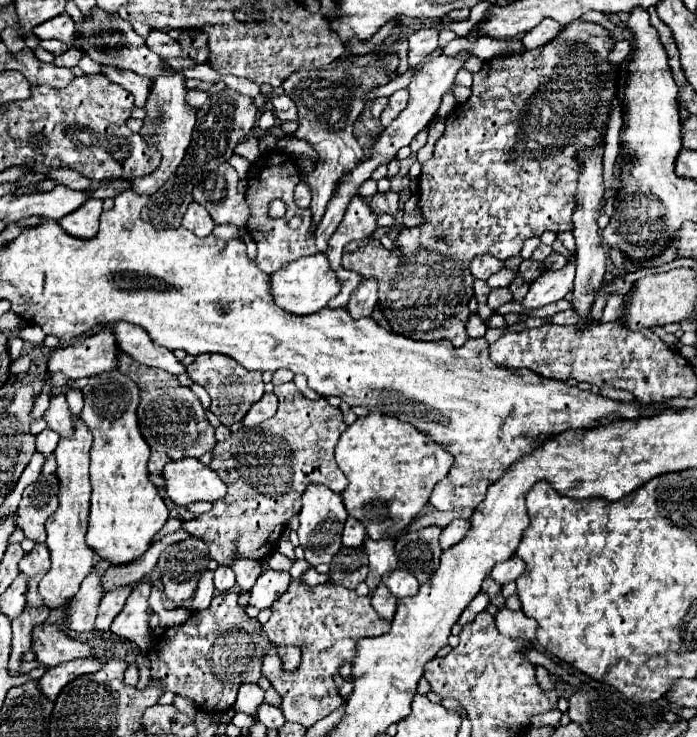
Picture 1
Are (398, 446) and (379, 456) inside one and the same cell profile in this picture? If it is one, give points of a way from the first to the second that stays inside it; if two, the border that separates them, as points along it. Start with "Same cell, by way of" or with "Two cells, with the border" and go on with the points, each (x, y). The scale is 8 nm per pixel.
Same cell, by way of (389, 453)

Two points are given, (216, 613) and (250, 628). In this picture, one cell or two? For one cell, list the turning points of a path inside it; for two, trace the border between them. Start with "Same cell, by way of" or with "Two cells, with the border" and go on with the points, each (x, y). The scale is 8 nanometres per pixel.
Same cell, by way of (225, 621), (247, 627)

